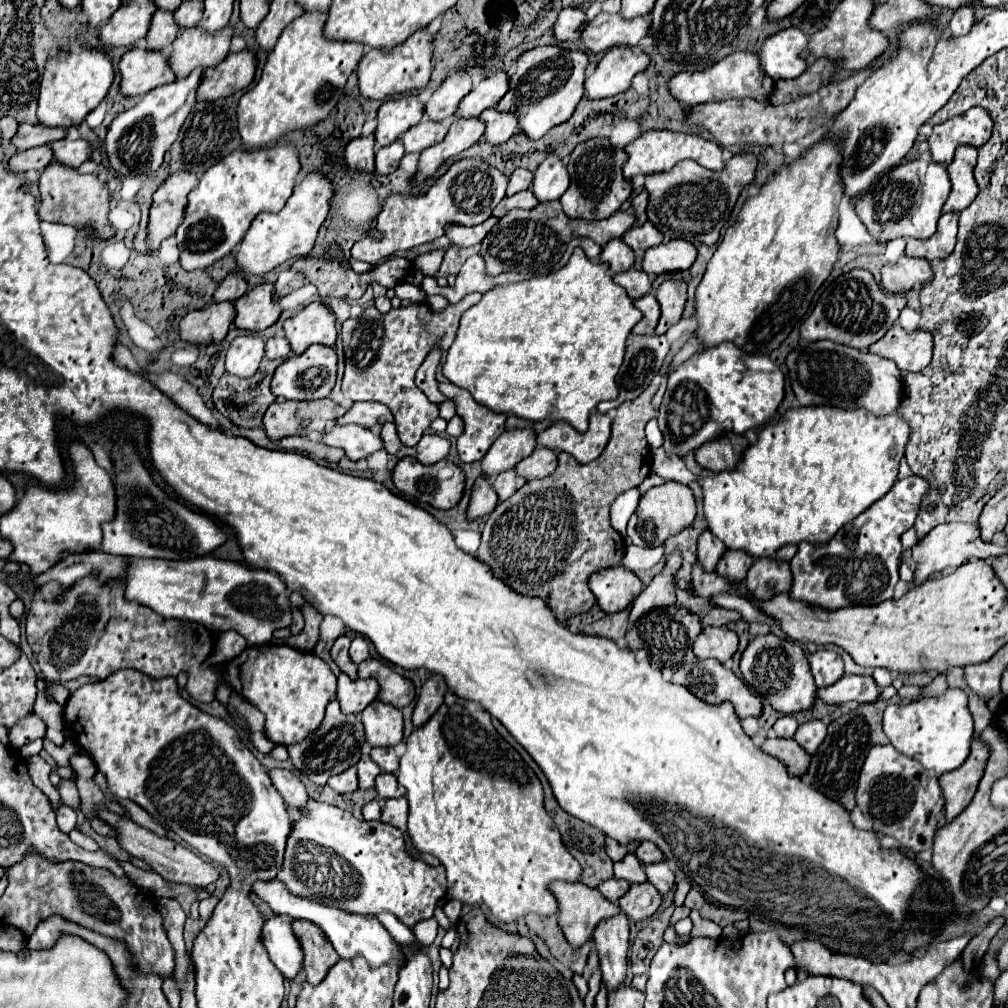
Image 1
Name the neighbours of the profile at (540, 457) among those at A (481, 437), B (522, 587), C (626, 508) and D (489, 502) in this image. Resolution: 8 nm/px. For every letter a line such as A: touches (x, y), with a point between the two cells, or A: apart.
A: apart
B: touches (549, 473)
C: apart
D: apart

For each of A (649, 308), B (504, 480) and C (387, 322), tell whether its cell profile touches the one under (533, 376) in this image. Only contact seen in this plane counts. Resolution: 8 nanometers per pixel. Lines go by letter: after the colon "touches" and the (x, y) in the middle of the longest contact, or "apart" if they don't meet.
A: touches (640, 311)
B: apart
C: touches (460, 320)

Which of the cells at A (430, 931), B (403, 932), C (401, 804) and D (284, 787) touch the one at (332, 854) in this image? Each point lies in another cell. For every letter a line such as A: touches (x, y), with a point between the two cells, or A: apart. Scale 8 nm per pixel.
A: touches (422, 920)
B: touches (396, 917)
C: touches (401, 833)
D: touches (304, 805)

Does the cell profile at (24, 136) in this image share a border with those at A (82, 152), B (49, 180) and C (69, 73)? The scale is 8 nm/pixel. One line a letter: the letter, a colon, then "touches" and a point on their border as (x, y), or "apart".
A: touches (55, 141)
B: apart
C: touches (52, 127)

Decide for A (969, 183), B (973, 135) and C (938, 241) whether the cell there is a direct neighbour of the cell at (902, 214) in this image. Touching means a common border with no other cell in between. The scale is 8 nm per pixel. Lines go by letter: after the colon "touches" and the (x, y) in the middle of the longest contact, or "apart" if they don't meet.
A: touches (951, 187)
B: touches (939, 162)
C: touches (927, 237)

